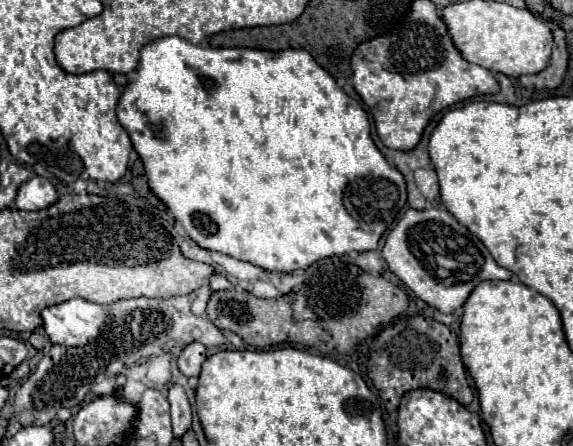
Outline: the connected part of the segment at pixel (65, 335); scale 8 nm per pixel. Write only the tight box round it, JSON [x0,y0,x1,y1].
[40,299,106,347]

